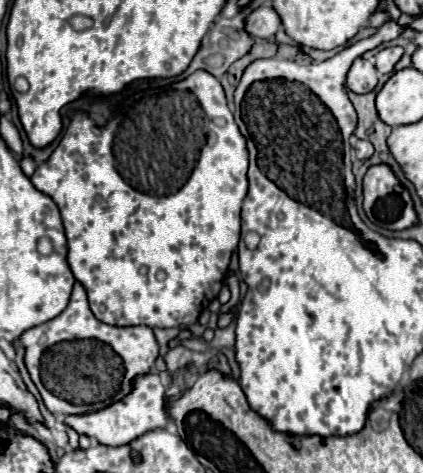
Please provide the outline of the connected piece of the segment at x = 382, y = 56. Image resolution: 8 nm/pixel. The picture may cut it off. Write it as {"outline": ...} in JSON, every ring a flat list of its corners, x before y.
{"outline":[[396,46,396,48,384,48,376,54,376,70,382,74,390,74,394,70,394,64,400,60,400,56,404,54,404,48]]}

